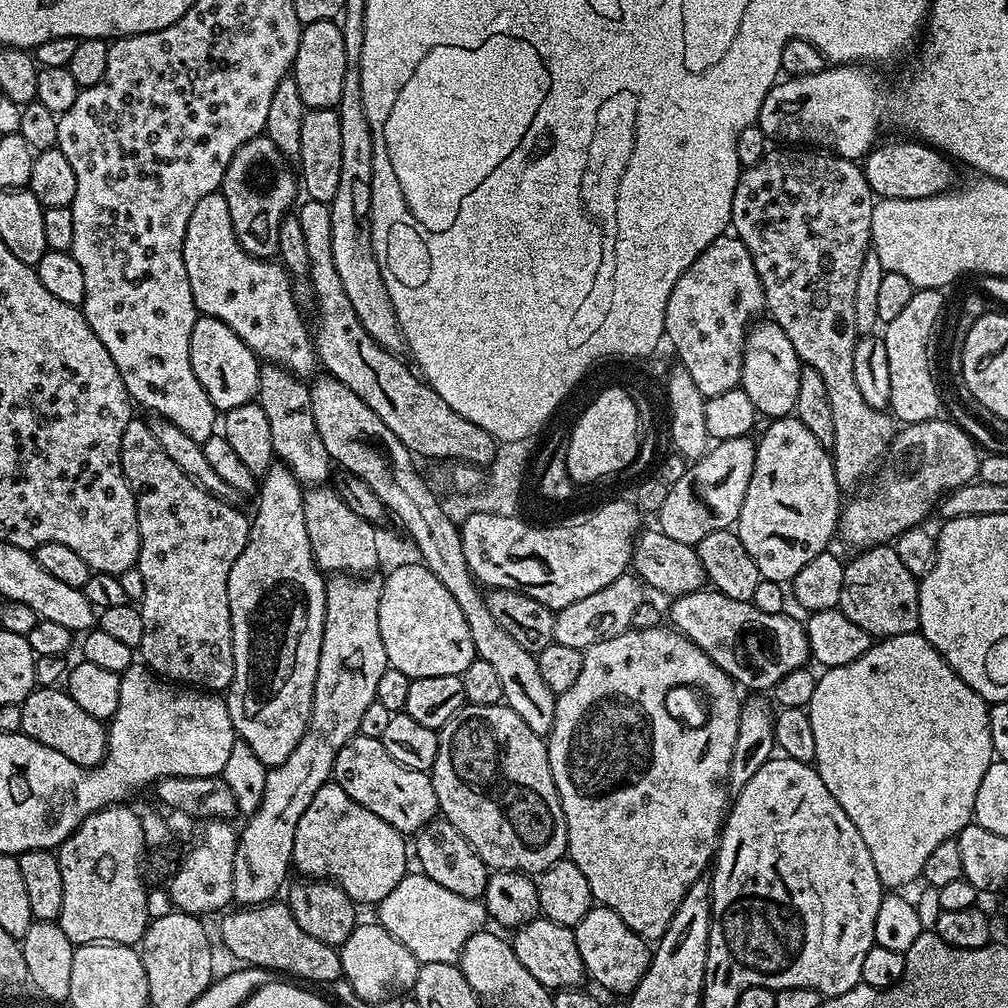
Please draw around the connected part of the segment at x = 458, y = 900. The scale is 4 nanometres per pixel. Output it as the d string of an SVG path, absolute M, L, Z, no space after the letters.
M406 874L378 905L378 923L414 954L417 962L459 961L466 942L485 927L486 909L479 899L468 899L440 886L423 874Z

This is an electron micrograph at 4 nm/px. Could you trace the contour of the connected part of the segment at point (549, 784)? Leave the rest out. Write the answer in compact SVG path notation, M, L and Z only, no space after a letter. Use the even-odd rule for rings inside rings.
M465 703L445 724L439 728L440 741L438 742L438 758L434 758L434 766L431 770L432 781L434 782L434 794L438 798L440 807L439 815L448 820L458 833L466 838L474 851L477 852L478 858L482 860L489 869L499 870L502 872L526 872L529 874L539 874L544 872L550 866L554 866L559 860L565 859L568 850L568 831L566 830L566 818L558 798L558 790L554 786L554 778L550 770L550 758L548 757L548 745L545 737L534 734L514 710L510 710L507 704L491 704L490 706L478 706L477 704Z

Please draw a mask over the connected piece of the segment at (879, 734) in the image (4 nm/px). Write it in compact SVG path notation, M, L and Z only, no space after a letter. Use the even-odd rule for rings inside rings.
M919 631L897 636L885 636L877 639L862 658L854 658L854 662L846 662L846 666L830 668L819 673L814 686L814 698L810 698L807 706L810 727L814 729L814 767L816 773L826 782L826 790L834 794L834 802L846 810L846 818L854 822L858 834L862 834L862 842L866 842L866 850L870 850L870 858L874 858L874 870L878 870L881 885L888 890L904 890L907 884L919 881L924 874L926 858L930 858L941 842L955 840L960 831L973 823L972 811L974 798L978 795L978 786L982 777L992 764L994 753L990 738L990 718L988 717L989 701L984 700L965 682L960 675L942 658L942 654Z

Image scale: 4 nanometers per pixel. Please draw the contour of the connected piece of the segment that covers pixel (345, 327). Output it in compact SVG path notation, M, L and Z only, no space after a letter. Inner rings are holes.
M305 199L303 203L299 205L301 208L298 208L295 215L298 218L298 226L302 226L302 235L306 238L306 254L310 254L307 279L310 281L310 292L314 297L314 308L316 304L314 343L316 359L324 368L323 371L338 382L350 386L350 390L354 390L354 394L358 394L358 398L362 398L362 402L366 402L366 406L370 406L370 410L374 410L374 414L378 414L378 418L382 418L382 422L386 422L386 426L390 426L390 430L398 434L402 446L409 448L413 457L425 456L428 460L444 460L440 462L459 462L477 466L491 465L498 441L489 432L482 430L482 426L474 426L474 422L450 410L450 406L446 406L446 402L438 398L438 394L429 384L421 379L411 367L408 369L399 360L400 356L395 351L383 348L366 332L346 296L345 287L342 286L342 281L338 278L337 267L334 266L329 205L310 199Z

